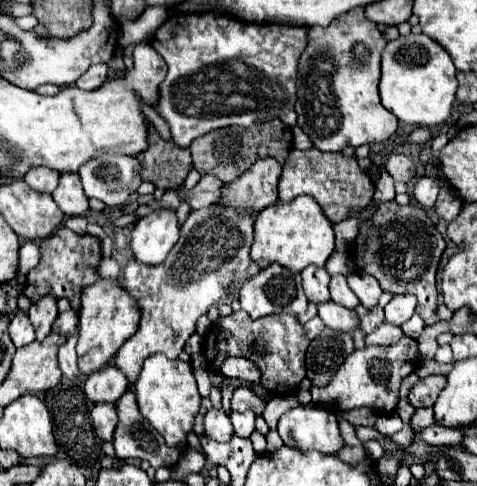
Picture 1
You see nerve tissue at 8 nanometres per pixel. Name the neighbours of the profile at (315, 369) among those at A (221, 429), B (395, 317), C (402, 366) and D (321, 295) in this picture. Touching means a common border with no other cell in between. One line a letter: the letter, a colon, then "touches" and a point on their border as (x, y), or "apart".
A: apart
B: apart
C: touches (335, 371)
D: apart

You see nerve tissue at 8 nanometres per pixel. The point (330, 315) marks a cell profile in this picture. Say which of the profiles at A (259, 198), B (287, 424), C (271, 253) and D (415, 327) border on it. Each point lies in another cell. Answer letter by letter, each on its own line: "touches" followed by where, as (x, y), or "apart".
A: apart
B: apart
C: apart
D: apart

